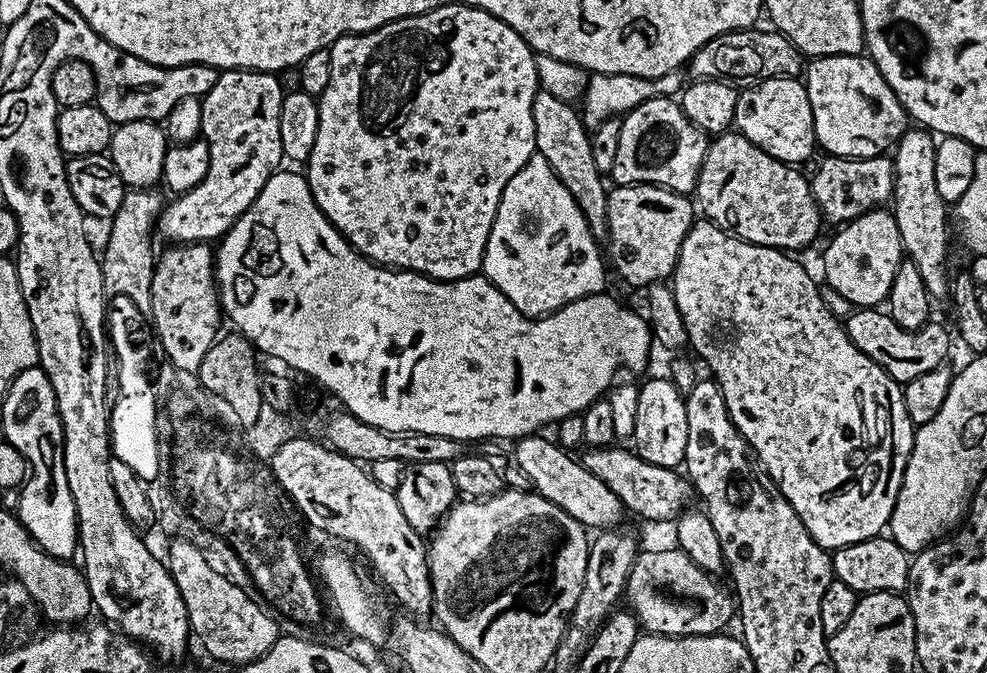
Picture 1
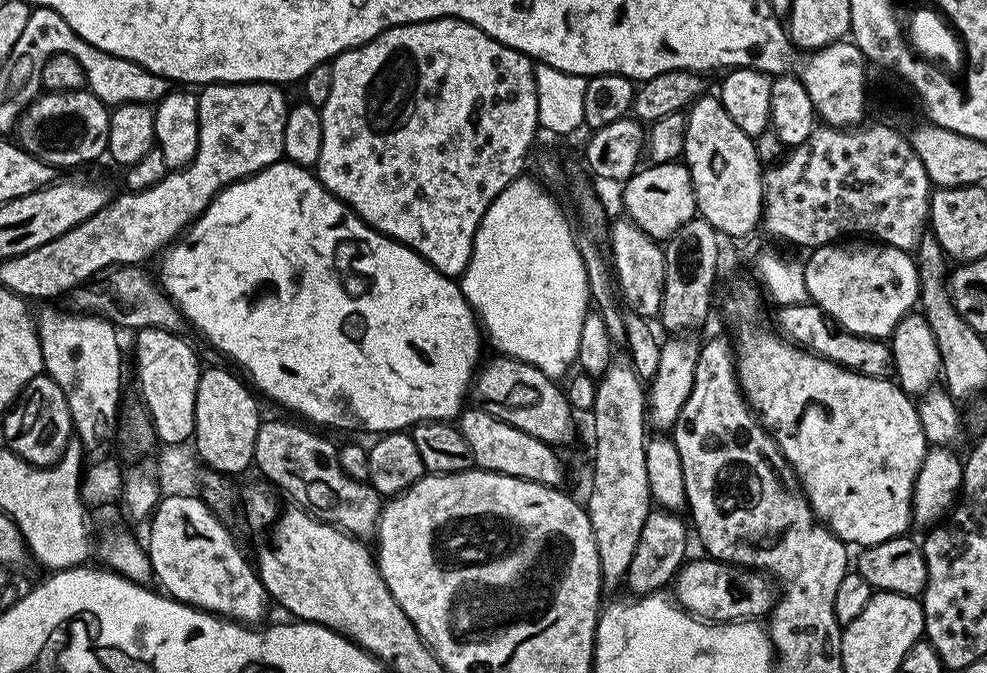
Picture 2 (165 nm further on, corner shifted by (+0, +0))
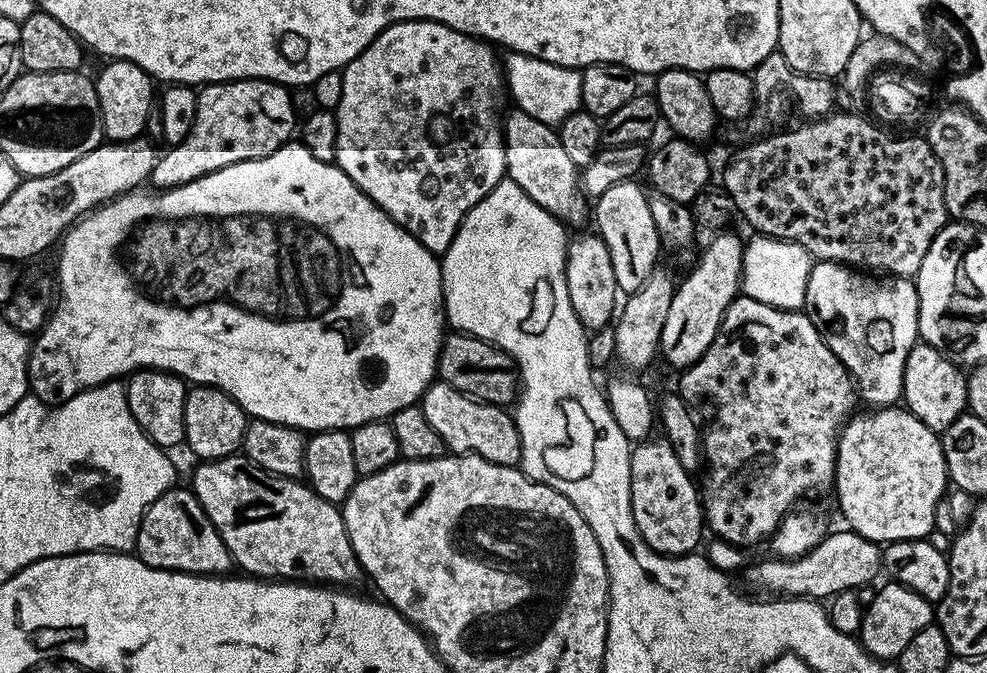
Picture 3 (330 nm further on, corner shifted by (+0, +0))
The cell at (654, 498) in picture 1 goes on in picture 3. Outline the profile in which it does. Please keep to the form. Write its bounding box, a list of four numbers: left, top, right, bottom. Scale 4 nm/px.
[436,330,518,406]

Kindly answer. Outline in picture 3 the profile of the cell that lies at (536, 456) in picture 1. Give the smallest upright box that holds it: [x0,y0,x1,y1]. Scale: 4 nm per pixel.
[418,382,520,466]

